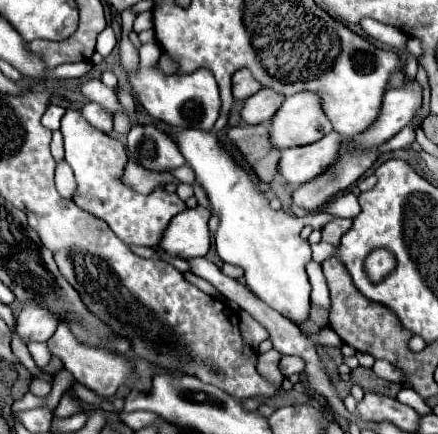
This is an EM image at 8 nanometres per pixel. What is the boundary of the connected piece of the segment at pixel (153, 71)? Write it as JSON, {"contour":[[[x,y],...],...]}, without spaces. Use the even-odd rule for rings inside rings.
{"contour":[[[143,44],[139,48],[139,68],[127,74],[135,100],[143,108],[147,108],[153,118],[159,118],[165,124],[211,130],[221,110],[219,86],[213,74],[205,68],[199,68],[191,74],[163,74],[157,66],[159,54],[161,54],[159,44]]]}

